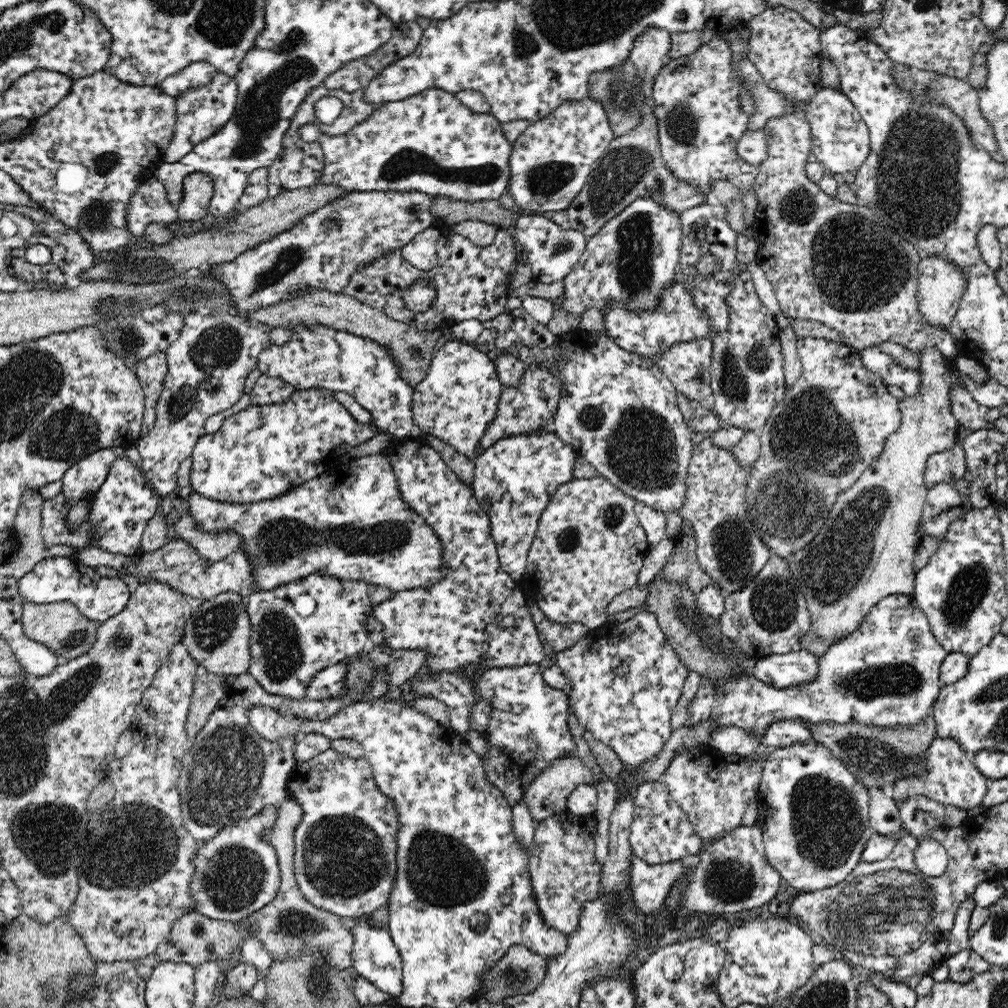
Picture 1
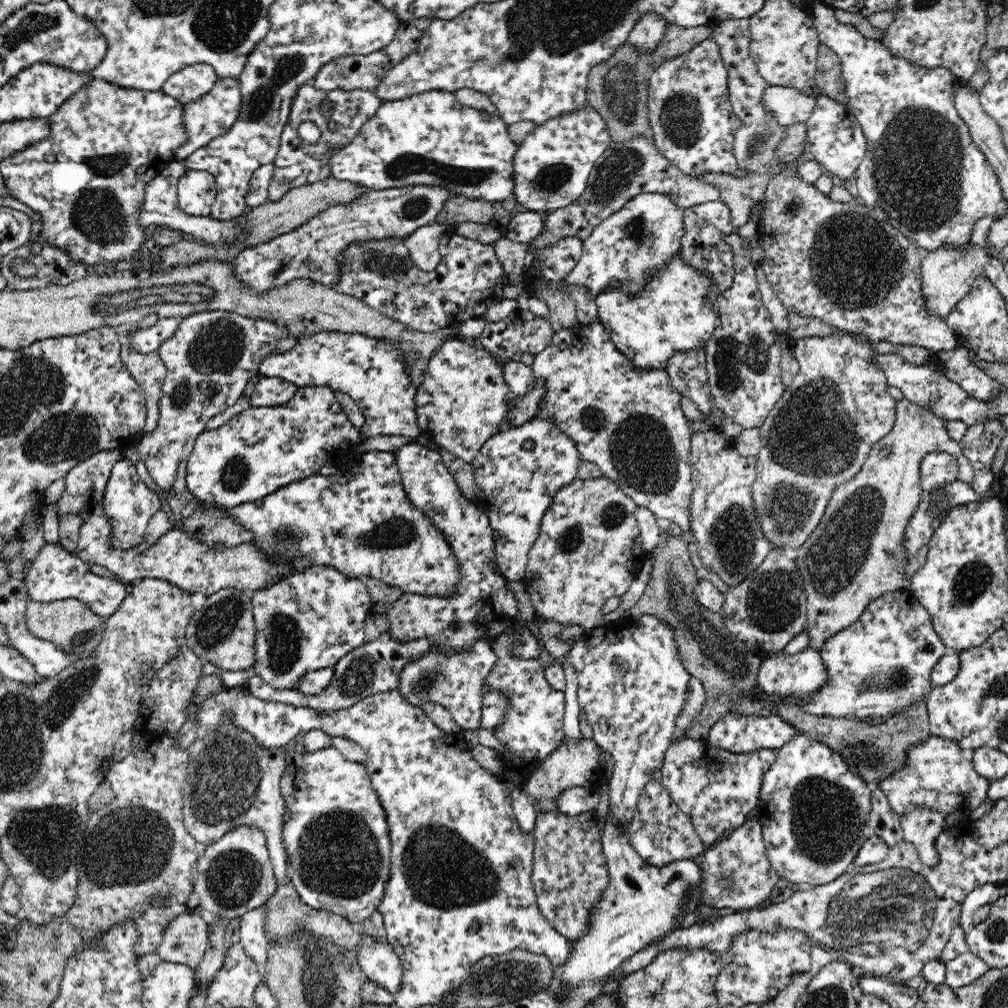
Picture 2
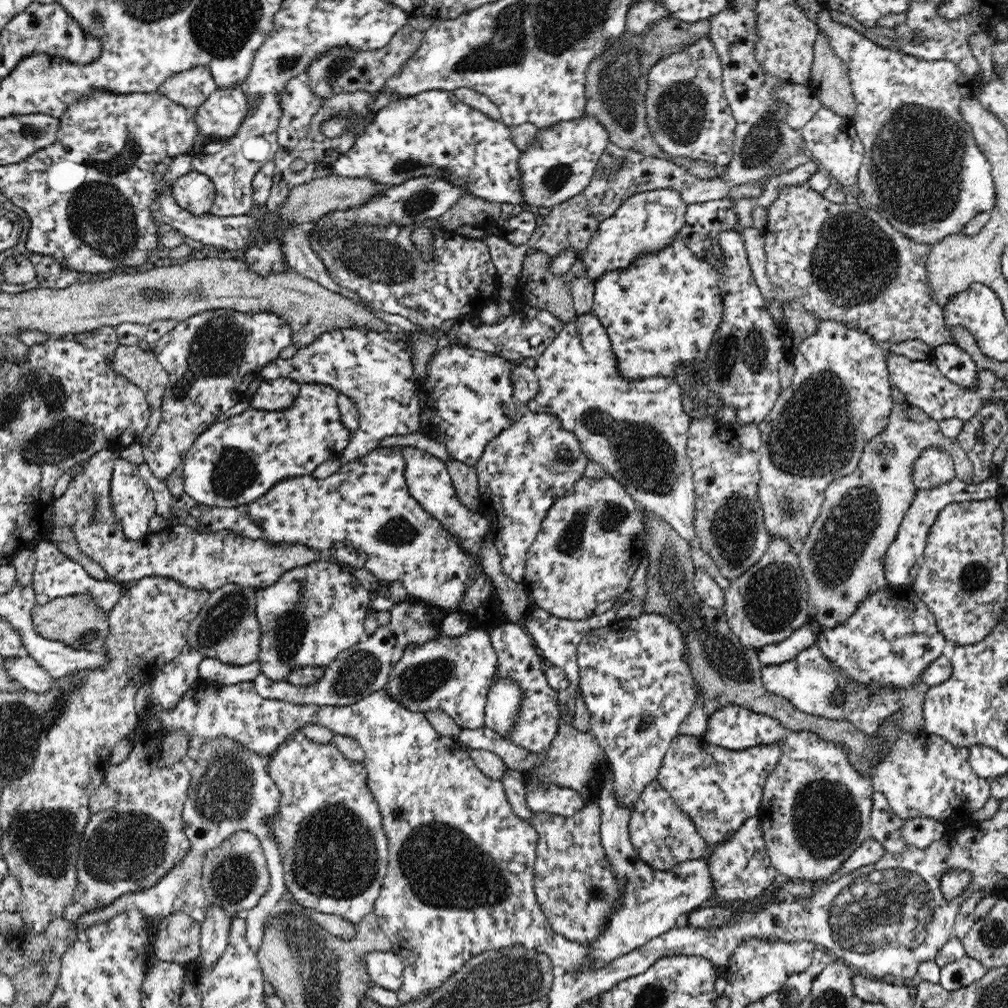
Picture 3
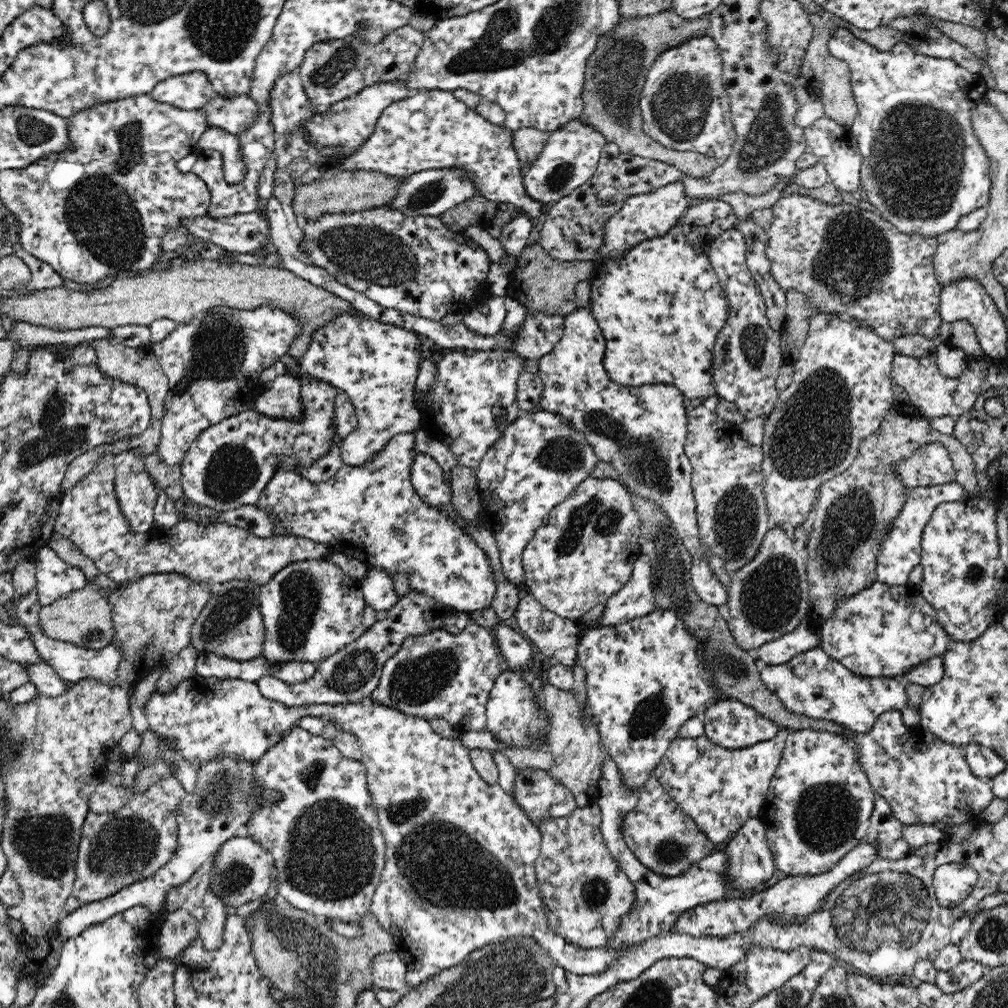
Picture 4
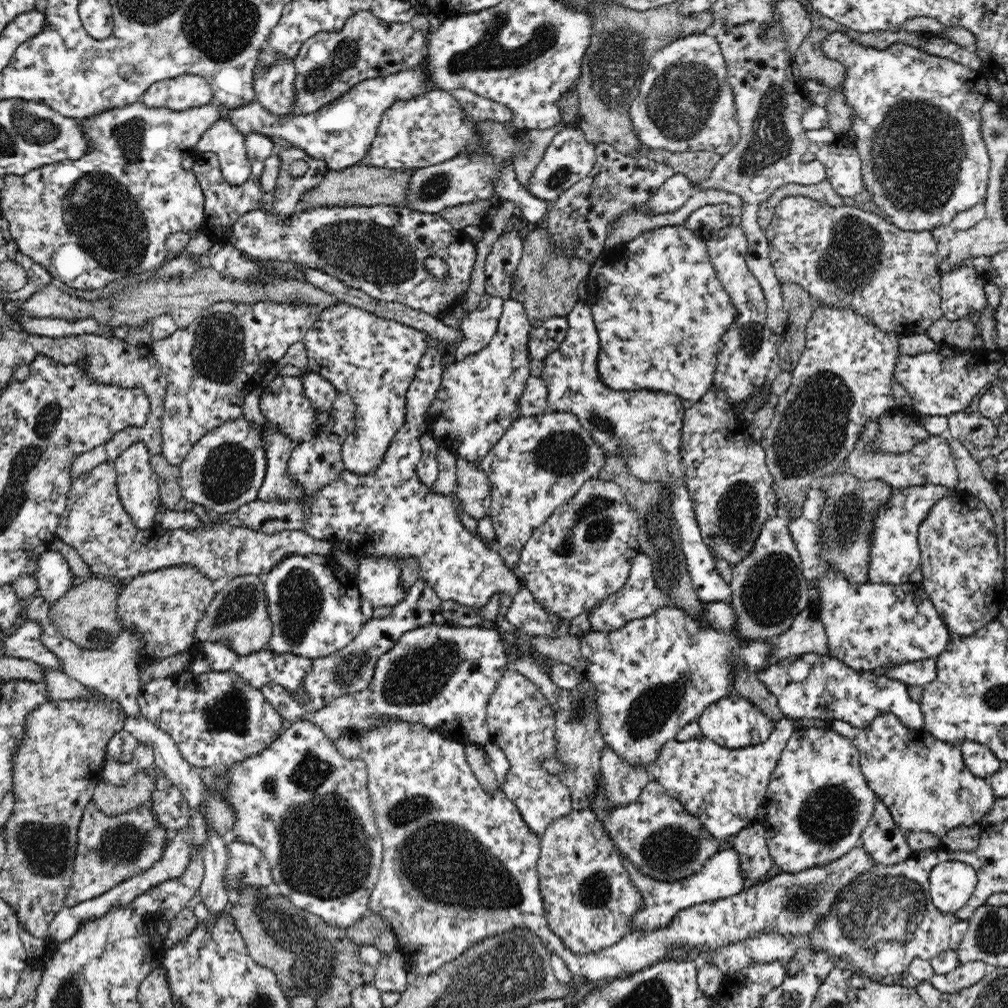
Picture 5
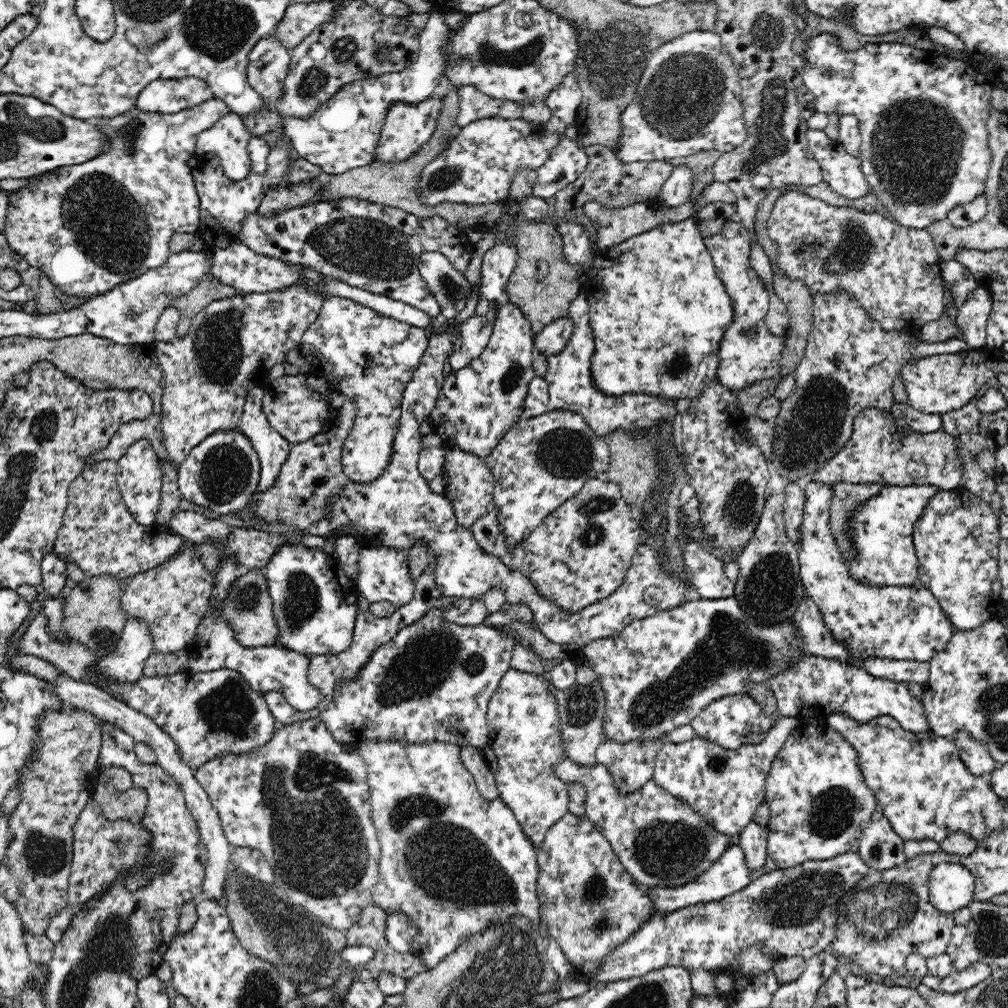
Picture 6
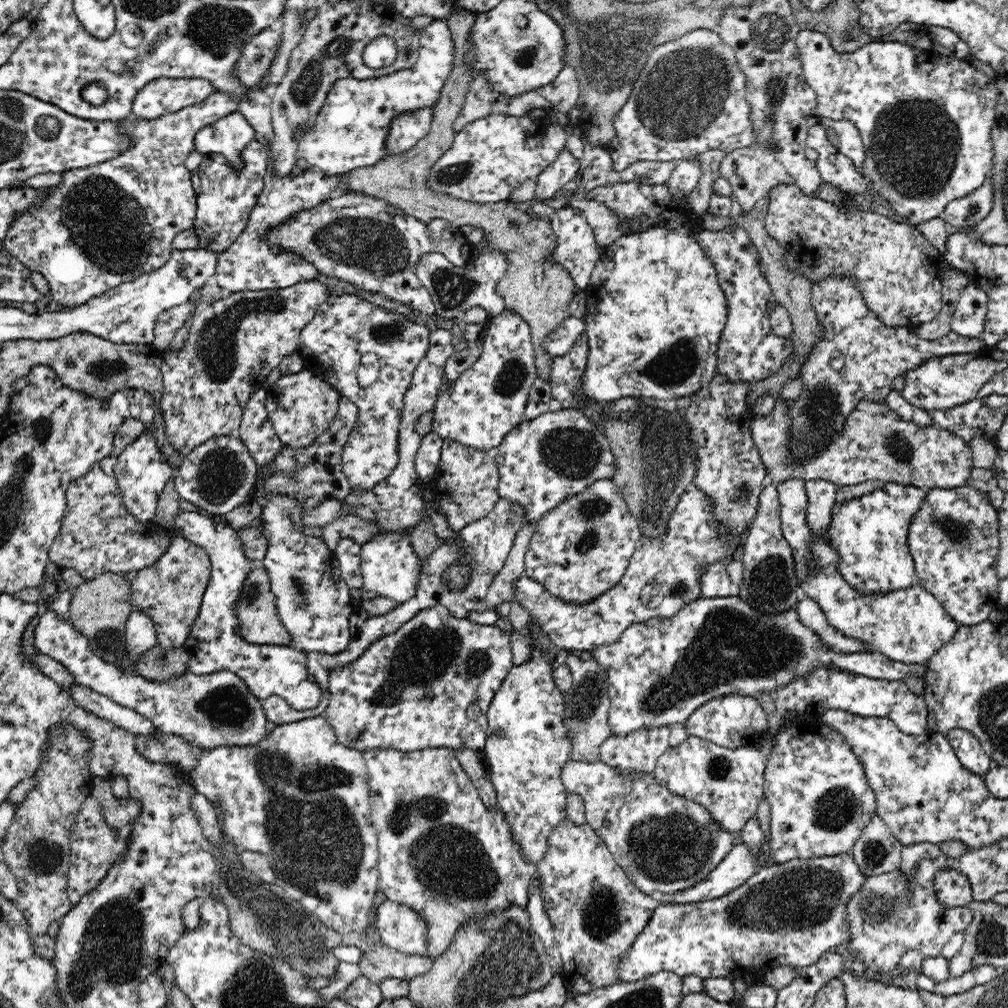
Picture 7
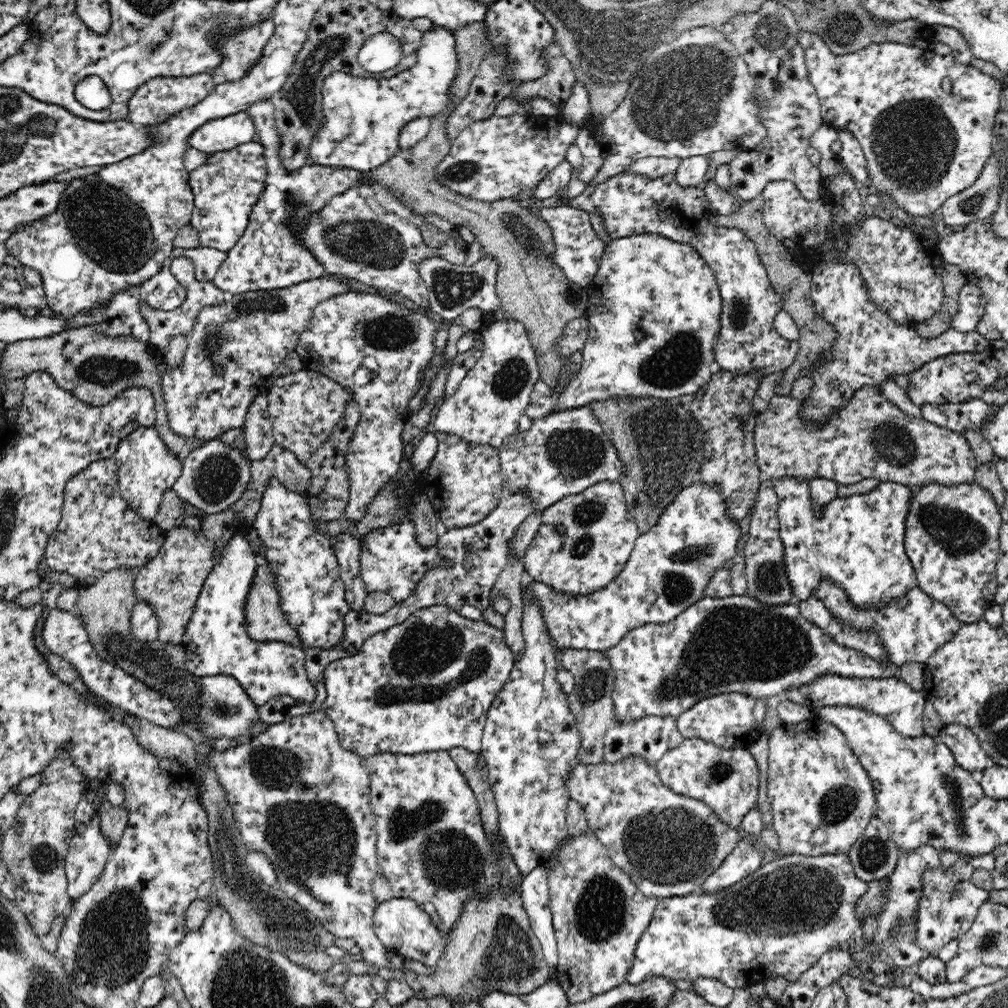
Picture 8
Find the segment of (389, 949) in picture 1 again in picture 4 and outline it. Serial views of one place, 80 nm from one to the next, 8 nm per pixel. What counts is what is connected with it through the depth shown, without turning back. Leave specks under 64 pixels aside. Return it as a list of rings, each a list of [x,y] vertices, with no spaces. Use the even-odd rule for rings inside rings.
[[[395,951],[375,955],[371,968],[374,988],[401,993],[407,991],[407,966]]]

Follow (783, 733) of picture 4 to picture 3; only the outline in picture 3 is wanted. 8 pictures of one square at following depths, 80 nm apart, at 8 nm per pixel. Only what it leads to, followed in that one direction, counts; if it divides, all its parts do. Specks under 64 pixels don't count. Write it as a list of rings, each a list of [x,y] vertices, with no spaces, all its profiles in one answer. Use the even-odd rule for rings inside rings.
[[[678,735],[664,756],[656,778],[713,847],[728,839],[745,820],[758,816],[764,785],[779,763],[782,751],[782,741],[729,751],[710,744],[704,737]],[[611,767],[603,775],[603,782],[596,800],[601,812],[601,843],[603,844],[613,871],[624,883],[622,906],[611,914],[602,936],[589,944],[591,948],[591,970],[606,966],[614,958],[644,946],[646,942],[668,933],[684,916],[699,908],[705,900],[717,898],[712,880],[708,856],[702,859],[677,864],[671,871],[657,871],[648,866],[634,851],[628,836],[629,818],[633,806],[625,806],[616,799]]]

